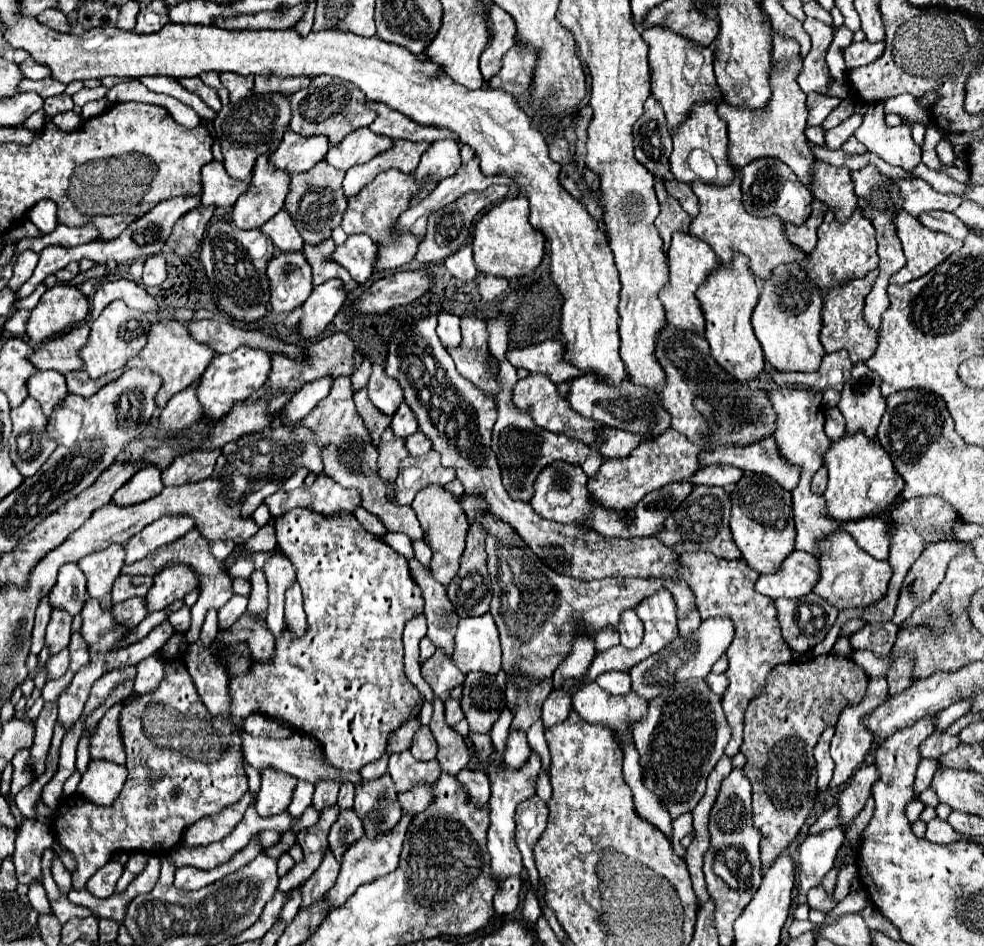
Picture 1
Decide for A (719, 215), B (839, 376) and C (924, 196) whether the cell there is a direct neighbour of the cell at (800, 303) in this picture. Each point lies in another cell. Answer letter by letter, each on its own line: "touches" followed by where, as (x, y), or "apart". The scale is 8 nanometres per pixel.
A: touches (784, 264)
B: touches (799, 371)
C: apart

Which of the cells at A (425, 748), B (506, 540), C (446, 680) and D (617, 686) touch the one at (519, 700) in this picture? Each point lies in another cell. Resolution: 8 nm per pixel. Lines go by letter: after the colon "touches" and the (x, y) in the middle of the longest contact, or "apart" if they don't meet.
A: apart
B: touches (533, 681)
C: apart
D: apart

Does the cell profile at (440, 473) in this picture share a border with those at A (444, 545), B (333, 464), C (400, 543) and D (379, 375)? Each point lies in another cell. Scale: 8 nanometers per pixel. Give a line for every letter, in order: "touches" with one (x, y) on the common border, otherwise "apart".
A: touches (423, 488)
B: touches (399, 503)
C: apart
D: apart

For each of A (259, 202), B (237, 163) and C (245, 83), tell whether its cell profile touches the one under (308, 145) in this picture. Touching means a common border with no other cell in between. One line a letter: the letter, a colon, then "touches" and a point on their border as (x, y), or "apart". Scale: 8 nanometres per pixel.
A: touches (277, 167)
B: touches (279, 143)
C: apart

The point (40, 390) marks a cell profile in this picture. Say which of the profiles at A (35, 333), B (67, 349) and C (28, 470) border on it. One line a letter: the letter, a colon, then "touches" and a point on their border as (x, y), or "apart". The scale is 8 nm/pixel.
A: apart
B: touches (51, 370)
C: touches (39, 406)

